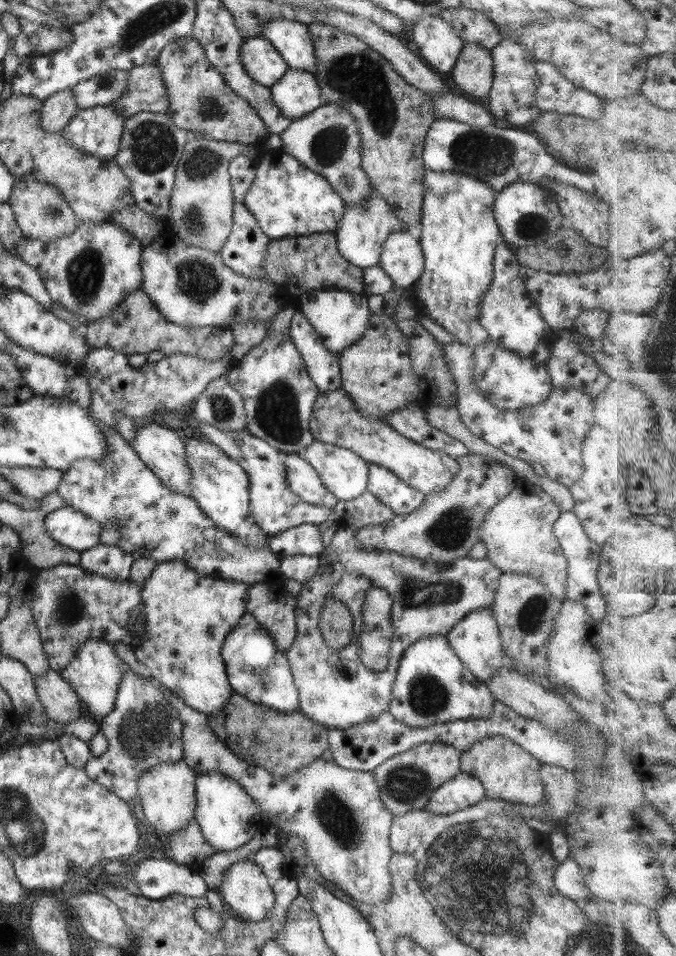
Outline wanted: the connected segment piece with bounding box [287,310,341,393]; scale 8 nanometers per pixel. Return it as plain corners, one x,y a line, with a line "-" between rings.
300,310
291,317
287,335
299,351
304,369
318,392
339,389
341,379
338,355
325,348
319,335

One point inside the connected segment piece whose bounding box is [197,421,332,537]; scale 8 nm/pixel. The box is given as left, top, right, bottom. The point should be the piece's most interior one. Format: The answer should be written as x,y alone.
274,507

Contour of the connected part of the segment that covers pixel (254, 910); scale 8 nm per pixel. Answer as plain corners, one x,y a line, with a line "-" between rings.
245,858
227,867
217,893
238,919
259,922
271,915
274,905
275,894
270,883
252,859

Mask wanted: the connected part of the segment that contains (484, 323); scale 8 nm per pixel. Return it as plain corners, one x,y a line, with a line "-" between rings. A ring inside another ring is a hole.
504,241
500,242
495,247
492,258
493,280
489,290
480,298
480,307
476,314
477,324
488,333
489,340
496,341
503,349
521,358
545,363
550,357
556,331
543,322
540,310
537,310
528,297
527,289
518,275
518,266
513,248

